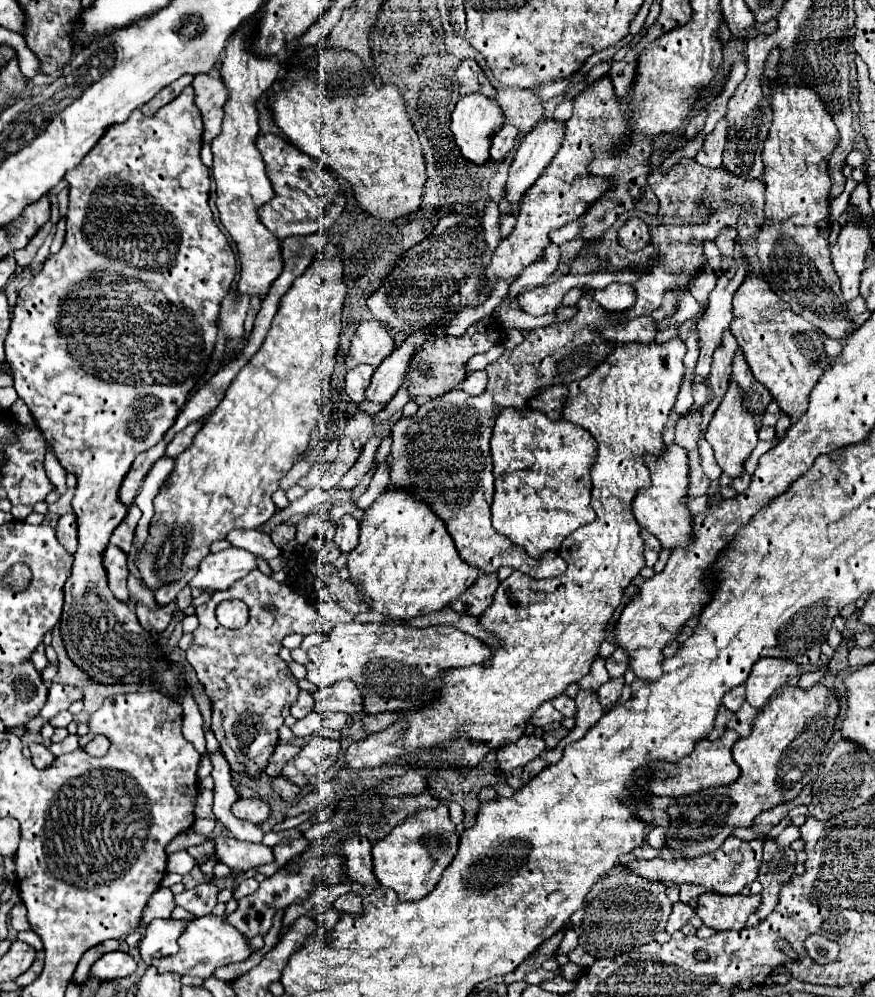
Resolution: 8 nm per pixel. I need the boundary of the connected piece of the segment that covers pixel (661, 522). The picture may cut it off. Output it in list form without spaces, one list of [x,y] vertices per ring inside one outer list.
[[[676,444],[664,446],[660,456],[650,456],[646,454],[644,458],[650,476],[652,476],[652,484],[650,488],[642,488],[634,502],[632,502],[632,514],[638,520],[640,528],[646,528],[650,534],[654,534],[664,548],[674,548],[674,546],[686,546],[692,540],[692,516],[690,512],[686,512],[686,504],[682,504],[680,500],[686,496],[686,488],[688,488],[688,458],[686,458],[686,450],[682,450]]]

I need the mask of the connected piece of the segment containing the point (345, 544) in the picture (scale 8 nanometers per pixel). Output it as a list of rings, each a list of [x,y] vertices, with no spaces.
[[[344,516],[338,520],[338,530],[334,536],[334,542],[338,544],[342,554],[350,554],[354,550],[354,546],[358,544],[358,520],[352,516]]]

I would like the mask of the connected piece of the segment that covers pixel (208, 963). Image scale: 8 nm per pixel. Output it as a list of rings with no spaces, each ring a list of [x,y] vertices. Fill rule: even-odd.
[[[208,914],[208,916],[196,918],[194,922],[188,924],[186,932],[180,938],[180,952],[176,956],[156,958],[152,962],[152,966],[156,966],[158,972],[176,972],[176,974],[182,974],[182,976],[184,974],[202,976],[206,980],[206,978],[210,978],[214,974],[216,968],[226,966],[230,962],[242,962],[250,954],[252,954],[250,942],[246,938],[242,938],[242,932],[234,930],[234,926],[230,926],[224,916]]]

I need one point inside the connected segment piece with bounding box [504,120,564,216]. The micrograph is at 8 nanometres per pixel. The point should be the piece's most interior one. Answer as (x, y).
(537, 149)

